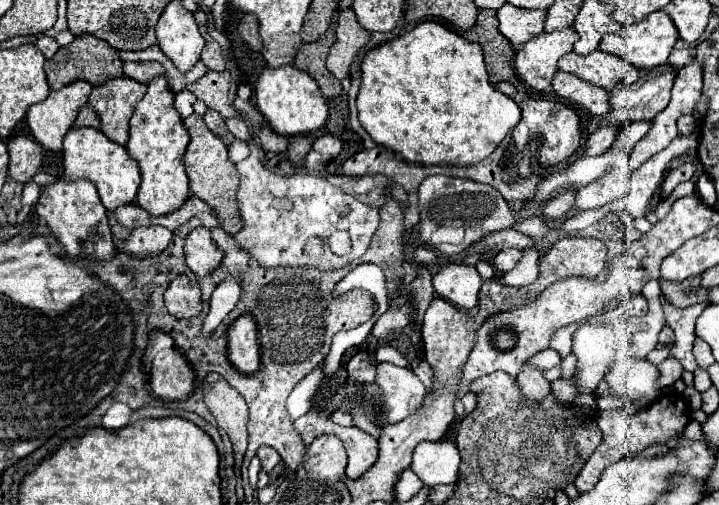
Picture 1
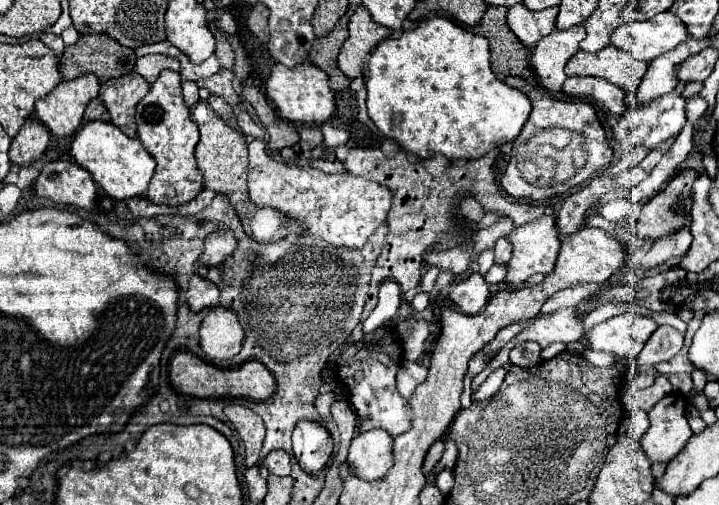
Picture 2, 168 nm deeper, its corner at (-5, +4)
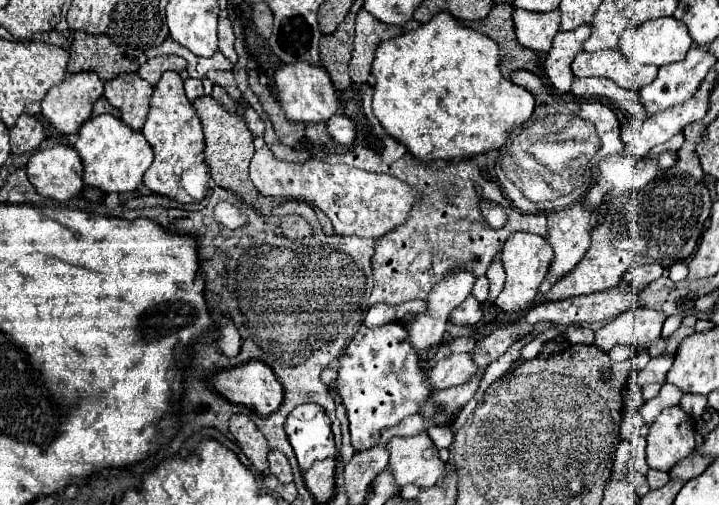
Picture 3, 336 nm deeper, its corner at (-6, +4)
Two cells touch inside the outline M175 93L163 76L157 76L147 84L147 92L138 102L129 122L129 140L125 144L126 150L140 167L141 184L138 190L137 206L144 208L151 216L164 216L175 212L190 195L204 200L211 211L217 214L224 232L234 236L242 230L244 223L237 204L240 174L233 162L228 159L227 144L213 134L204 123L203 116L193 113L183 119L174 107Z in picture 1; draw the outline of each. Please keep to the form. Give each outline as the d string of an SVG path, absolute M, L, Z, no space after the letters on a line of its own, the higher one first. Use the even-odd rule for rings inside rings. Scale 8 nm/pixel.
M157 76L147 84L147 92L138 102L129 122L129 140L126 150L140 167L141 184L137 206L151 216L164 216L175 212L191 195L189 179L183 162L190 142L190 133L184 127L183 118L174 107L175 93L163 76Z
M191 114L183 119L183 124L190 133L190 142L184 153L183 162L189 179L191 195L204 200L210 206L211 211L217 214L224 232L234 236L242 230L244 223L237 204L240 174L235 164L228 159L227 144L224 144L221 138L207 128L203 116L199 114Z

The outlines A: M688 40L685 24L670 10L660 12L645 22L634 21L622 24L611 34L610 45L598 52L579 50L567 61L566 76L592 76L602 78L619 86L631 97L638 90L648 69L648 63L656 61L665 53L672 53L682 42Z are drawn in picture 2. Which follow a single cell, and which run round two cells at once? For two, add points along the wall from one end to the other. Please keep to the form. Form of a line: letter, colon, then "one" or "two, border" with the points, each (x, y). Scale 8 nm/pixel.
A: two, border (610, 45), (626, 51), (634, 59), (647, 63)

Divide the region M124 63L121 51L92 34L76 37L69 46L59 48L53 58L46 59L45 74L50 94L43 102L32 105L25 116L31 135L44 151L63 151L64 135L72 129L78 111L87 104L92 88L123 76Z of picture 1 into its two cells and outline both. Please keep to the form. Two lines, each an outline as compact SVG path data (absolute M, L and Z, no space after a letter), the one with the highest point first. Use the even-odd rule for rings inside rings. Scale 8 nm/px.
M92 34L76 37L69 46L59 48L53 58L46 59L46 77L51 90L60 90L68 84L85 81L93 87L101 86L104 82L123 76L123 59L121 51L109 46L108 42L96 38Z
M74 82L60 88L60 90L51 90L46 100L34 104L28 109L25 118L31 130L31 135L43 146L44 151L63 151L64 135L72 129L78 111L87 104L92 88L92 84L88 82Z

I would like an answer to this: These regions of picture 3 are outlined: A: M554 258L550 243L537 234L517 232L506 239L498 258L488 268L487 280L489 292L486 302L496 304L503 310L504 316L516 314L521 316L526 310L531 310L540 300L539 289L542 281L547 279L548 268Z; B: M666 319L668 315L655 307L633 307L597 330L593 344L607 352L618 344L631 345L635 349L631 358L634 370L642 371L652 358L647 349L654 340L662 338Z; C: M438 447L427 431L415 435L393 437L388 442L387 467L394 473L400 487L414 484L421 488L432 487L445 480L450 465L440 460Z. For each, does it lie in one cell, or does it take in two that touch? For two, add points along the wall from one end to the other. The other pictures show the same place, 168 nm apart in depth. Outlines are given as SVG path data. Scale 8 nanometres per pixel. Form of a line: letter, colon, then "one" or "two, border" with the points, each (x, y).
A: two, border (498, 258), (504, 271), (504, 282), (494, 300), (495, 302)
B: one
C: one

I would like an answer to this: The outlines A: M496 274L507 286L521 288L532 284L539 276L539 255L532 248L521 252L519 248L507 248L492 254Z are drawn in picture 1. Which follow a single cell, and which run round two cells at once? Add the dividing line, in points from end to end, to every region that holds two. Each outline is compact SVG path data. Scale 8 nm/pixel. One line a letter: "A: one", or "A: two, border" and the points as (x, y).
A: two, border (523, 252), (515, 265), (499, 276)

